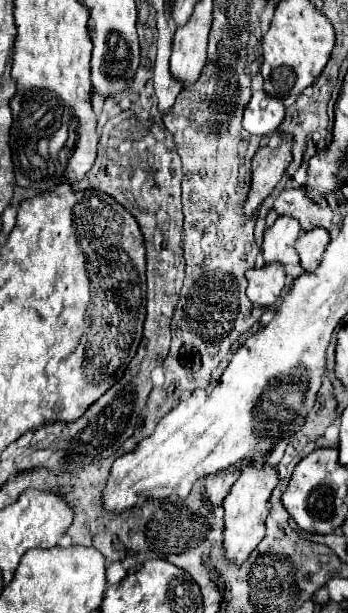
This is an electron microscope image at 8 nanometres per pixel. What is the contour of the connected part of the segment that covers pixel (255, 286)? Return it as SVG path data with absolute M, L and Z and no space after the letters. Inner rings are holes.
M263 265L259 269L249 269L247 277L247 297L253 305L271 307L283 285L285 285L285 267L283 265Z

